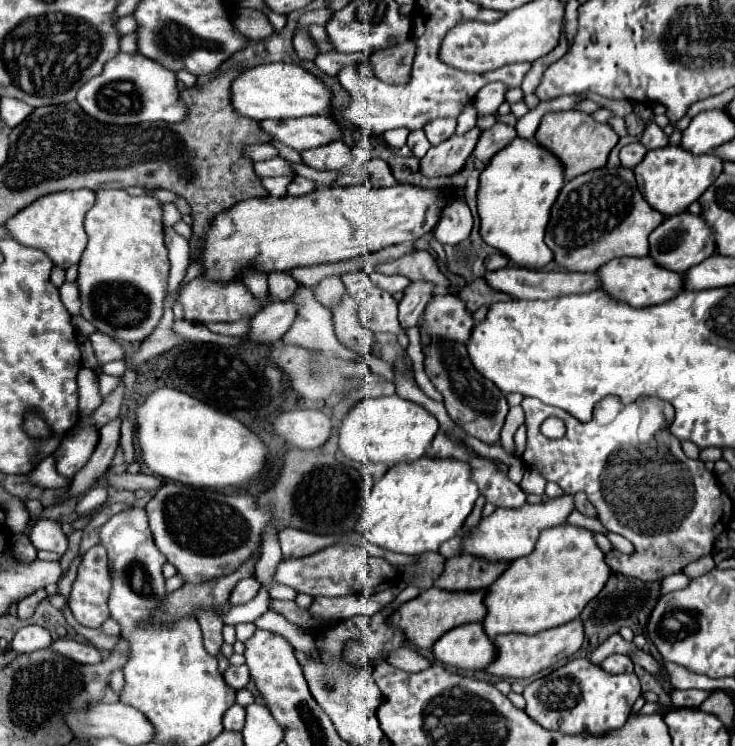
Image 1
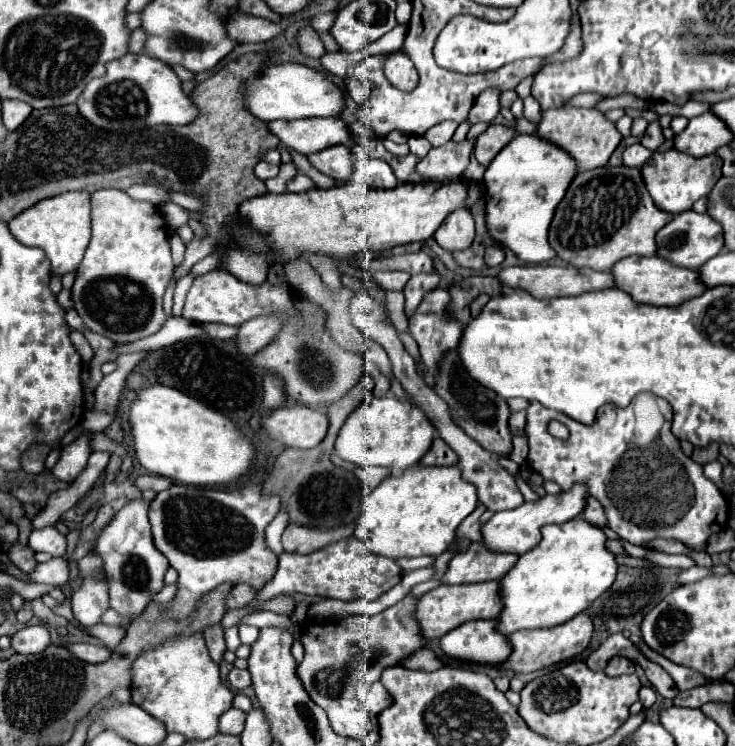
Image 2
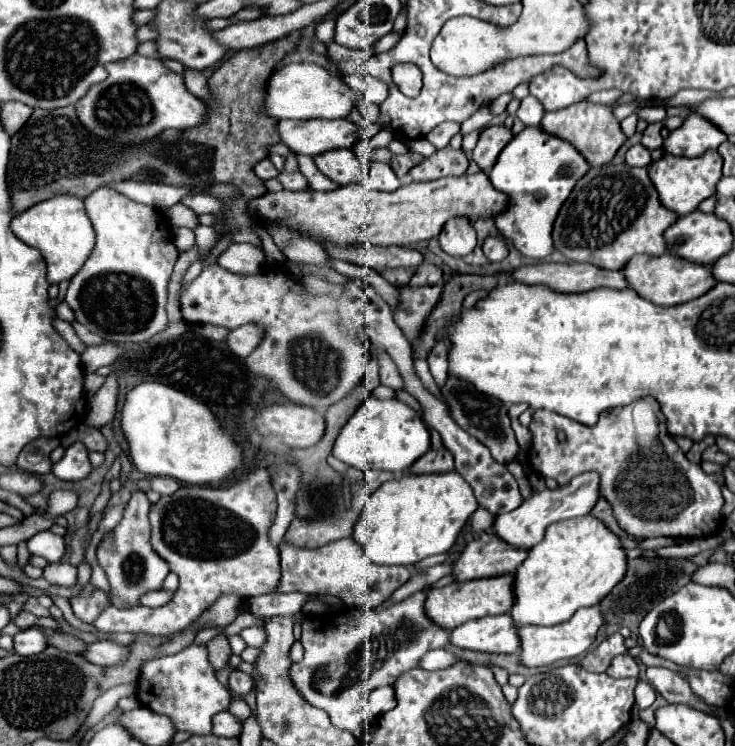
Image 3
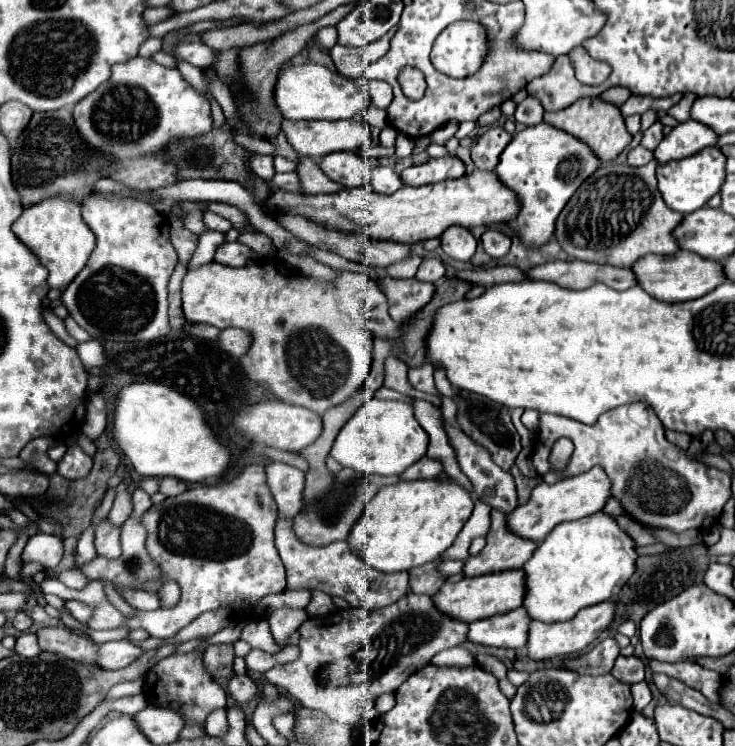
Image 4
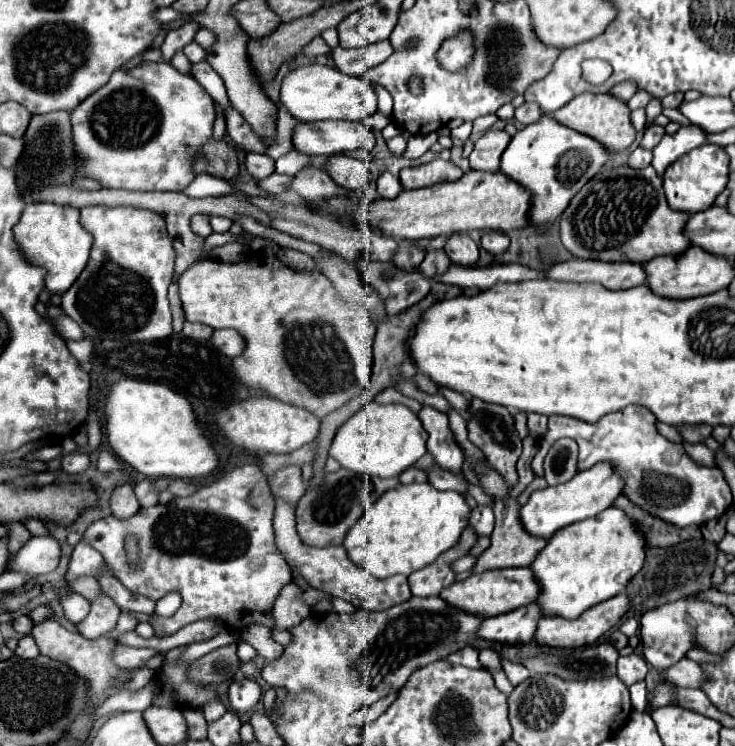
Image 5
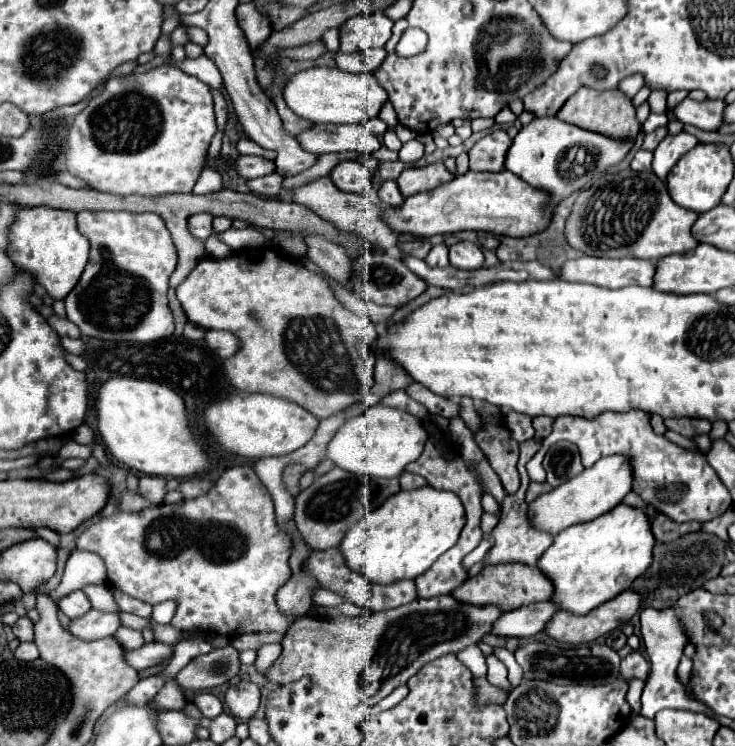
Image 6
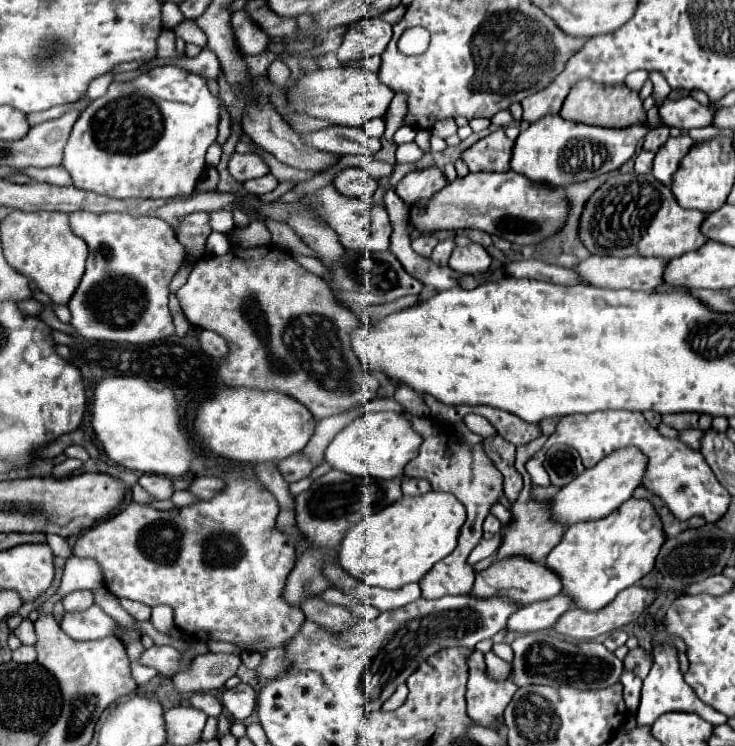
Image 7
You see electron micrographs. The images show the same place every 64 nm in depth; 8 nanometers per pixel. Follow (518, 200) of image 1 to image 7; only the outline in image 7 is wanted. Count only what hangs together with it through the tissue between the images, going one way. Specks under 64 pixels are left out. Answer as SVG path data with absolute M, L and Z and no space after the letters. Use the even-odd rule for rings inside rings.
M546 114L538 122L530 124L528 130L520 132L514 144L512 170L524 174L532 182L548 184L554 188L566 188L572 182L584 182L600 174L618 170L628 162L636 150L640 138L650 132L648 122L642 126L628 128L602 128L588 126L584 122L572 122L560 118L560 114Z

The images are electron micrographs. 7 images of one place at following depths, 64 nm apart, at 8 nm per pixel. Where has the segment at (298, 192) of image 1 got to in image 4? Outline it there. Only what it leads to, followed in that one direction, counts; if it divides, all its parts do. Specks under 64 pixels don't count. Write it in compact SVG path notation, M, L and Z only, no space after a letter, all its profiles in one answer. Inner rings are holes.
M288 172L288 174L274 174L274 178L272 178L268 184L270 184L270 186L274 186L276 190L296 192L296 190L298 190L298 174L296 174L296 172Z

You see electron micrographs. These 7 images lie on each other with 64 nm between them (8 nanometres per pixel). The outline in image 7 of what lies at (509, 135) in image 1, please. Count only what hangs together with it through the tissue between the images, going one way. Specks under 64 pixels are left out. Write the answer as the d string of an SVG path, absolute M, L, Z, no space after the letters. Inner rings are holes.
M498 128L464 150L460 158L470 168L470 172L508 172L512 148L514 142L506 138L502 128Z

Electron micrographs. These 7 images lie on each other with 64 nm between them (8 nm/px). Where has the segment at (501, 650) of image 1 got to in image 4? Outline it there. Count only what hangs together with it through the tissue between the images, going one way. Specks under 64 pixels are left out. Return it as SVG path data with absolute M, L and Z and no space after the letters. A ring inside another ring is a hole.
M606 600L600 602L596 606L588 606L584 610L580 610L572 620L568 622L532 622L530 624L530 636L528 636L528 652L532 658L552 658L552 656L564 656L564 654L572 654L572 652L580 652L584 650L588 644L592 644L602 630L606 630L612 620L614 620L614 612L616 612L616 602L614 600Z

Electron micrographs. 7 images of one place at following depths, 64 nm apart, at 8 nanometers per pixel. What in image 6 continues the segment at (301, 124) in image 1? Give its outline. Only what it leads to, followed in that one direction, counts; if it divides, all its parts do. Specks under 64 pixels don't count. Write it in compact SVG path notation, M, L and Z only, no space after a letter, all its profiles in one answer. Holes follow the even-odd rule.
M314 124L298 136L304 150L314 154L326 152L360 152L374 154L380 148L376 136L364 130L364 124Z

